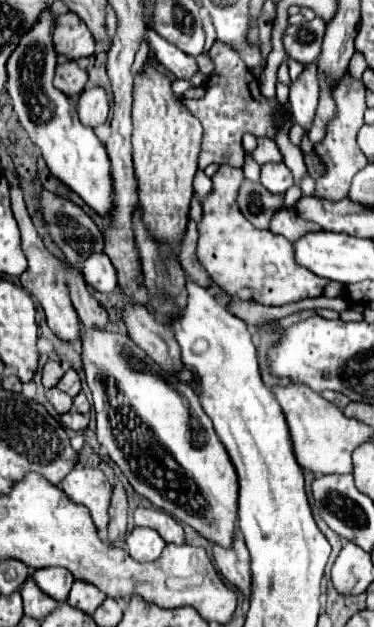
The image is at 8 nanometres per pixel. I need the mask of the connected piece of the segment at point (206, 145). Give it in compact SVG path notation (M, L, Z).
M215 41L211 47L211 59L215 61L215 71L205 83L205 97L201 99L183 99L185 107L201 121L203 125L203 145L199 153L199 169L205 169L209 163L227 163L231 167L243 167L243 133L253 133L255 137L275 137L275 109L277 99L265 99L259 91L255 75L247 69L237 51L225 43Z

